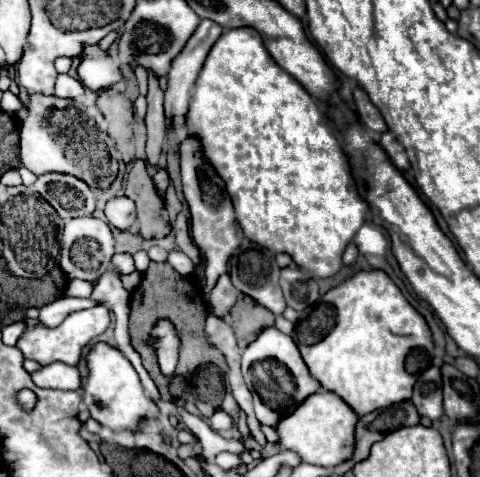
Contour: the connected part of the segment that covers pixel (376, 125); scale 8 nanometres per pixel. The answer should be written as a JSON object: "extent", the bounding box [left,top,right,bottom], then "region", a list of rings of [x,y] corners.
{"extent":[354,88,386,132],"region":[[[356,88],[354,90],[354,100],[356,100],[356,108],[358,108],[358,114],[362,118],[362,122],[374,130],[374,132],[386,132],[386,122],[380,114],[380,110],[372,104],[372,100],[368,98],[368,94],[362,90],[362,88]]]}

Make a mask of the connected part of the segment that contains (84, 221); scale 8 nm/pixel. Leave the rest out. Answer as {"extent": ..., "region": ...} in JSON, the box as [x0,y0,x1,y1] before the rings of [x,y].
{"extent":[60,216,116,280],"region":[[[84,216],[84,218],[74,218],[64,226],[60,266],[62,266],[62,270],[66,272],[68,278],[96,280],[108,268],[114,252],[116,252],[116,242],[112,238],[110,226],[104,220],[98,220],[94,216]]]}

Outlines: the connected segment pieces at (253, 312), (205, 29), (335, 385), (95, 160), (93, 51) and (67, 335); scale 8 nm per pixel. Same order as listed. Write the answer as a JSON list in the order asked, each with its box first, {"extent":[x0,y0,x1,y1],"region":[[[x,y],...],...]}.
[{"extent":[232,294,274,348],"region":[[[238,294],[238,302],[232,308],[232,322],[234,322],[234,334],[240,348],[246,348],[250,342],[256,340],[256,336],[264,330],[274,326],[274,314],[260,304],[254,304],[250,296]]]},{"extent":[164,20,222,128],"region":[[[202,20],[200,26],[196,28],[194,36],[188,40],[186,48],[180,52],[178,60],[174,60],[172,68],[170,68],[170,74],[168,74],[168,88],[164,92],[164,114],[166,114],[166,124],[172,126],[172,128],[184,128],[186,126],[186,114],[188,114],[188,108],[190,108],[190,90],[198,78],[198,72],[210,52],[210,48],[214,46],[214,42],[220,38],[222,34],[222,26],[220,24],[214,24],[212,20]]]},{"extent":[292,270,434,416],"region":[[[384,270],[358,272],[340,286],[328,290],[324,296],[320,296],[310,314],[296,324],[292,336],[310,374],[322,384],[322,388],[336,392],[350,408],[354,408],[358,416],[370,414],[378,408],[388,408],[390,404],[398,404],[402,400],[410,400],[418,374],[416,370],[410,372],[406,368],[406,360],[414,350],[422,350],[424,354],[420,354],[420,360],[426,364],[426,350],[434,350],[428,322],[404,298],[400,288],[390,280]]]},{"extent":[20,94,118,192],"region":[[[30,94],[28,116],[20,127],[20,159],[36,176],[50,172],[70,174],[86,182],[92,192],[106,190],[118,174],[118,162],[108,154],[106,134],[88,122],[86,110],[76,100],[62,100],[58,96]]]},{"extent":[78,44,122,92],"region":[[[84,44],[78,64],[78,78],[86,88],[100,92],[120,82],[122,70],[120,64],[98,44]]]},{"extent":[16,305,111,366],"region":[[[98,305],[96,307],[81,310],[70,314],[60,326],[56,328],[50,328],[50,326],[44,326],[40,324],[36,318],[26,318],[24,324],[24,332],[20,334],[18,342],[16,342],[16,348],[24,354],[24,358],[30,358],[30,360],[36,360],[40,366],[48,366],[52,362],[64,362],[64,364],[70,364],[70,366],[78,366],[80,362],[80,356],[82,356],[82,350],[86,348],[86,344],[100,336],[108,324],[111,322],[110,311],[108,311],[104,305]]]}]

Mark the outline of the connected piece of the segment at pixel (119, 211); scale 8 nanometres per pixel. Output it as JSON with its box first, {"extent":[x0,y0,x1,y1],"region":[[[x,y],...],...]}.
{"extent":[104,198,136,230],"region":[[[112,198],[104,210],[108,222],[118,230],[128,230],[136,222],[136,206],[130,198]]]}

